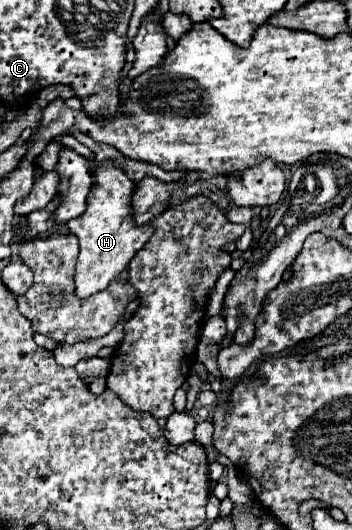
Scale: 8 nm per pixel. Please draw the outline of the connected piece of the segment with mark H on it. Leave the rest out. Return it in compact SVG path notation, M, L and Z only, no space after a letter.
M111 161L97 163L95 183L87 197L87 209L83 215L71 219L67 223L69 231L79 239L79 259L75 267L75 295L79 299L89 299L91 295L103 291L111 281L119 279L127 269L133 255L147 243L151 237L151 227L137 227L131 223L131 191L135 185L127 179L127 175L115 167Z

